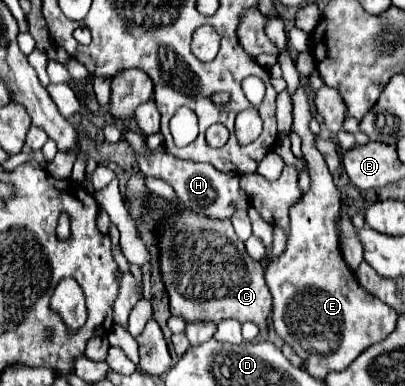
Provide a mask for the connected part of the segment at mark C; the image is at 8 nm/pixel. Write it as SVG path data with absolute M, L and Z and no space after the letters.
M178 208L172 214L164 214L154 236L158 242L162 282L174 316L184 316L188 322L212 320L214 324L224 318L236 318L238 322L250 320L260 330L268 328L272 296L264 284L264 268L246 254L230 220L212 220Z

